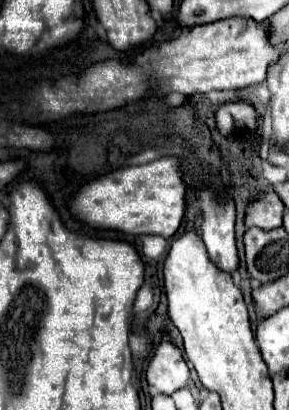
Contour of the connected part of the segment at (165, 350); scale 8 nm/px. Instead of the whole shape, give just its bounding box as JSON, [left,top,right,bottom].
[147,338,189,394]

